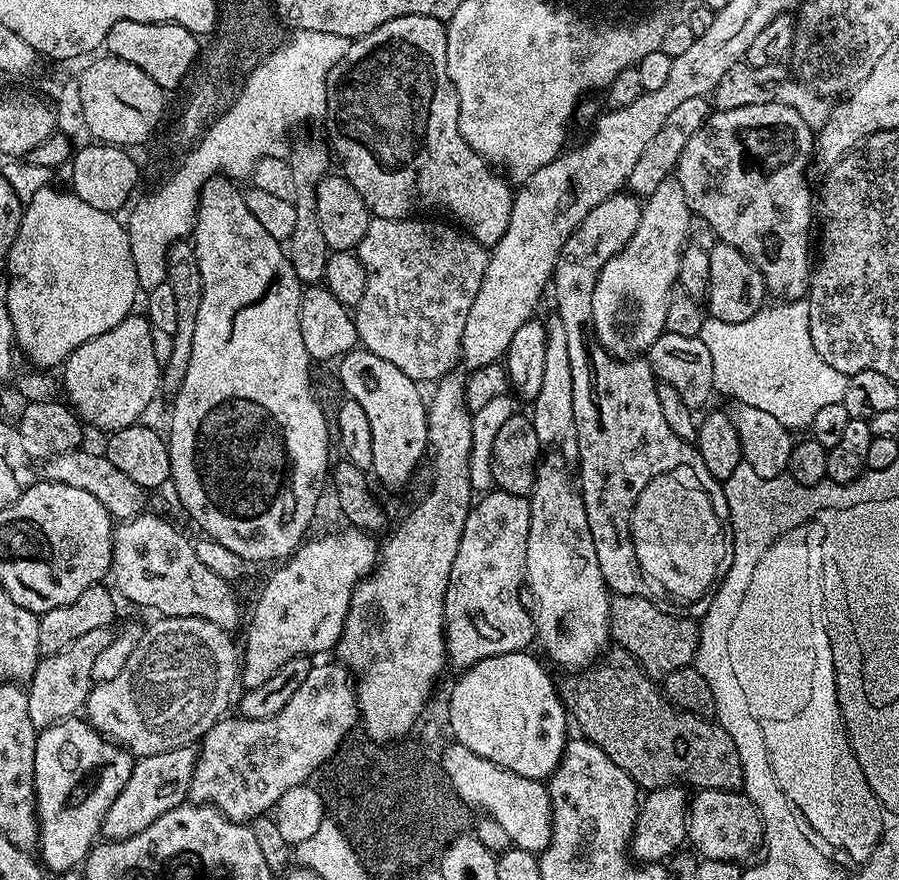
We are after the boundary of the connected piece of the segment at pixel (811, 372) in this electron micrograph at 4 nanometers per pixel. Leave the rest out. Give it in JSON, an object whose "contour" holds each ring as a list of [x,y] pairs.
{"contour":[[[807,299],[780,302],[777,305],[777,308],[771,308],[771,306],[761,308],[760,311],[754,314],[754,318],[750,318],[746,322],[722,322],[711,318],[705,319],[699,337],[702,342],[706,342],[706,350],[710,350],[710,362],[714,362],[714,378],[712,382],[717,393],[721,392],[724,396],[733,396],[733,401],[749,404],[758,410],[766,410],[766,414],[778,418],[778,422],[782,422],[789,430],[797,430],[796,428],[807,429],[818,410],[822,409],[822,406],[833,405],[843,401],[846,386],[848,385],[848,377],[842,375],[838,370],[834,370],[834,366],[826,363],[818,354],[818,350],[814,350],[814,342],[810,338],[810,306]]]}

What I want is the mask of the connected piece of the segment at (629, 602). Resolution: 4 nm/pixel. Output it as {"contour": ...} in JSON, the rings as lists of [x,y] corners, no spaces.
{"contour":[[[613,595],[608,601],[608,631],[611,639],[627,650],[647,675],[663,678],[693,663],[700,629],[695,619],[683,615],[667,616],[654,601],[648,599],[647,595]]]}

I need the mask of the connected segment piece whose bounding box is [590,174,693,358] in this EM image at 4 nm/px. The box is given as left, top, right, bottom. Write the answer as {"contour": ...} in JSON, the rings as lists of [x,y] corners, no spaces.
{"contour":[[[668,175],[658,182],[658,190],[643,201],[638,230],[626,242],[626,246],[600,271],[594,288],[591,331],[596,332],[602,347],[616,358],[636,358],[647,353],[652,343],[666,331],[666,306],[680,279],[680,259],[689,243],[688,231],[693,214],[688,209],[686,194],[682,194],[682,182]]]}

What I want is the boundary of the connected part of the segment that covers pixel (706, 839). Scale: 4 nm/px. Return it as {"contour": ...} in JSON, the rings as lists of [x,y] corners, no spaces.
{"contour":[[[706,788],[697,791],[690,800],[687,822],[687,843],[692,843],[704,860],[741,862],[747,856],[754,855],[756,847],[759,844],[761,847],[764,840],[764,824],[760,821],[760,812],[754,802],[750,802],[750,798],[740,790],[727,792]]]}

